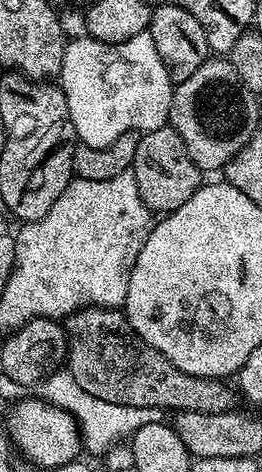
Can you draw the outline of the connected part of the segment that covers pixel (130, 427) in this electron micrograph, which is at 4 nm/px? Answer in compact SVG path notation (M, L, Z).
M67 371L50 373L41 382L39 393L49 404L66 409L76 419L77 428L81 431L81 444L86 454L103 452L116 437L128 438L138 427L151 423L155 419L152 409L136 409L126 405L116 405L107 403L103 399L95 399L95 395L87 395L87 391L83 391L79 387L79 383L75 383L72 375Z

